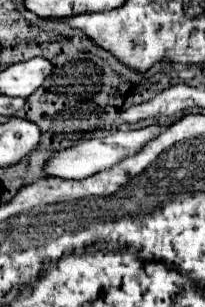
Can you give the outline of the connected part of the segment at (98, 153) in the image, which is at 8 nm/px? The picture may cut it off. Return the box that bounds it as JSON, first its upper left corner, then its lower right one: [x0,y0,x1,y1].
[48,123,168,179]

